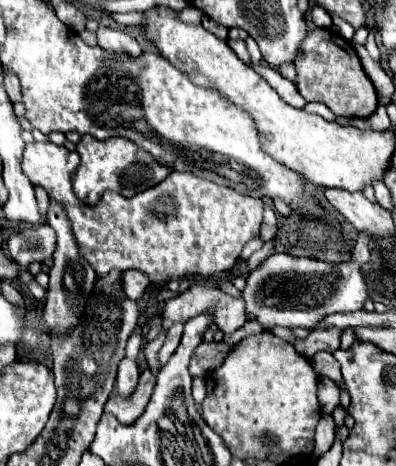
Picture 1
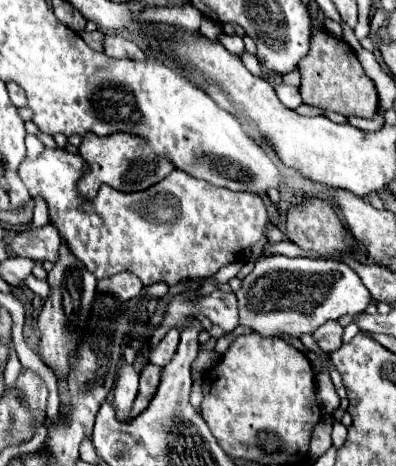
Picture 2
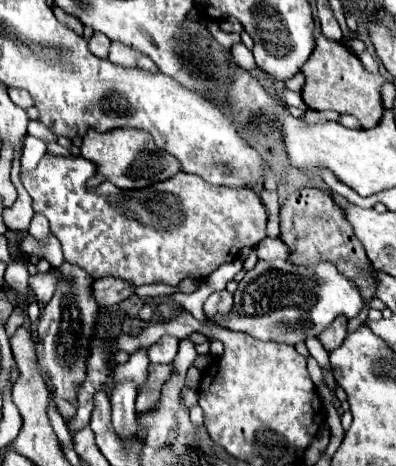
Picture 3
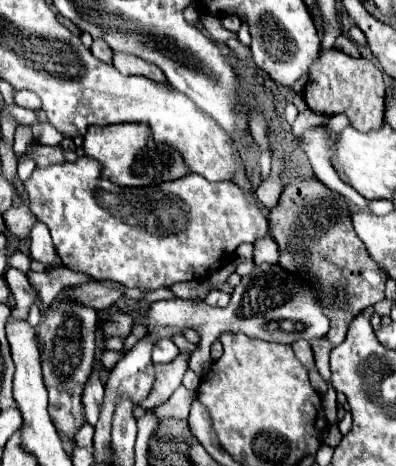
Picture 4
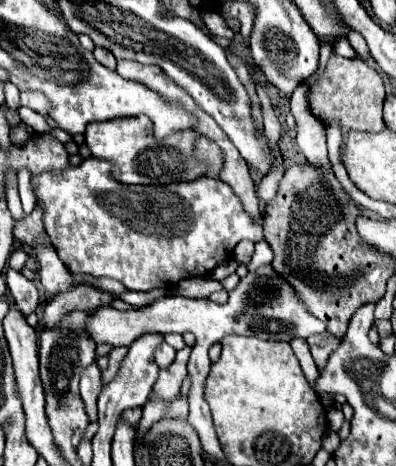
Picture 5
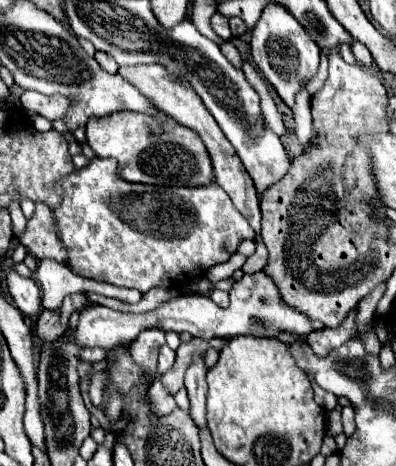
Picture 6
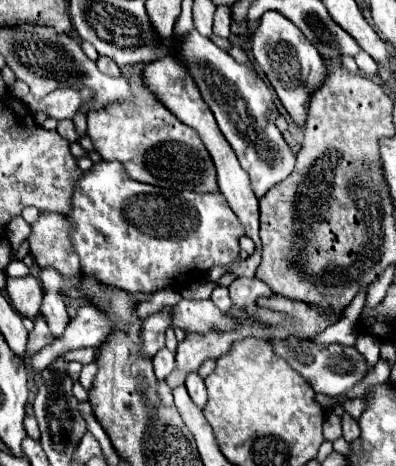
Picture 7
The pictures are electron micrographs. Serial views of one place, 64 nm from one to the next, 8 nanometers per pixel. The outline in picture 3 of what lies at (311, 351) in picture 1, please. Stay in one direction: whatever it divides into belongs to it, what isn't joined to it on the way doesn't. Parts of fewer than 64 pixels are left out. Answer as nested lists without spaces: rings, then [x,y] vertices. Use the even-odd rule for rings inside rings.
[[[340,316],[340,318],[336,318],[336,320],[328,326],[328,330],[320,332],[318,340],[322,342],[322,346],[324,346],[328,352],[336,350],[336,348],[344,342],[344,338],[346,338],[346,322],[348,322],[348,320],[346,320],[344,316]]]

